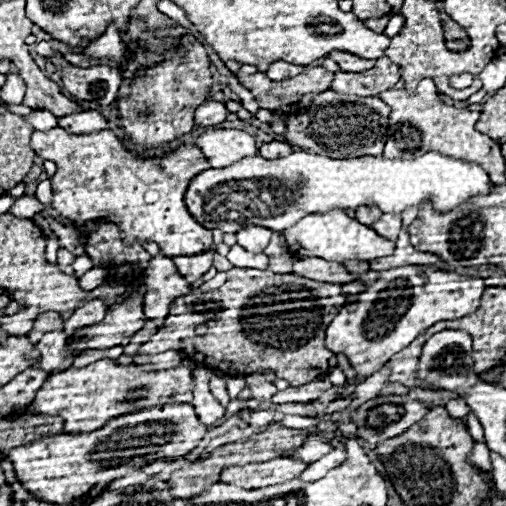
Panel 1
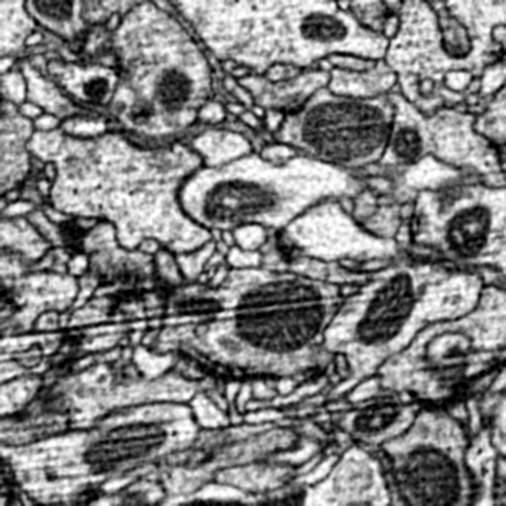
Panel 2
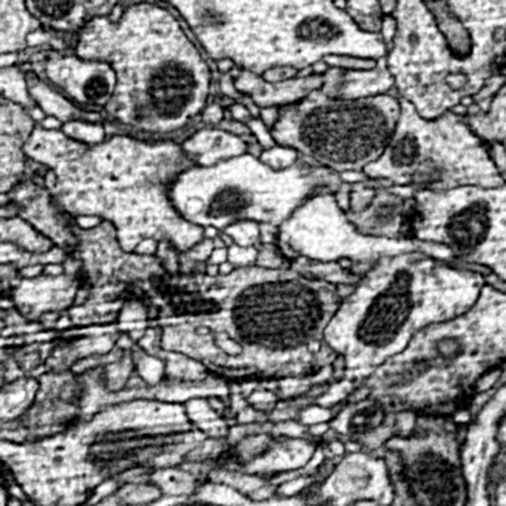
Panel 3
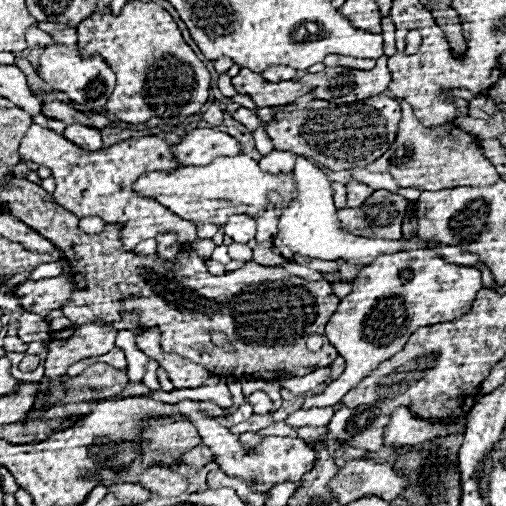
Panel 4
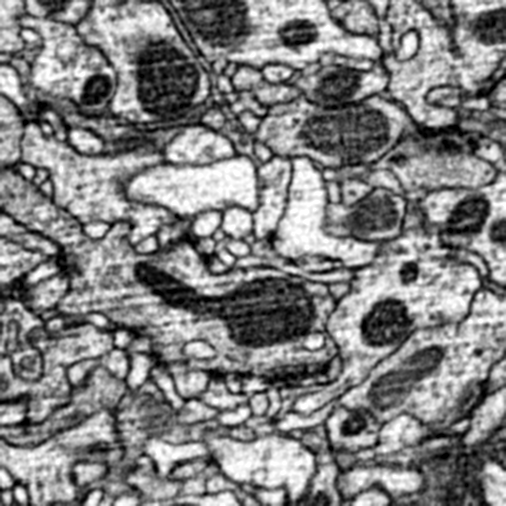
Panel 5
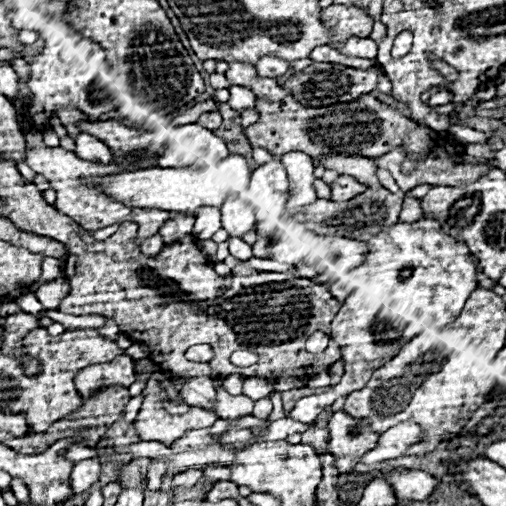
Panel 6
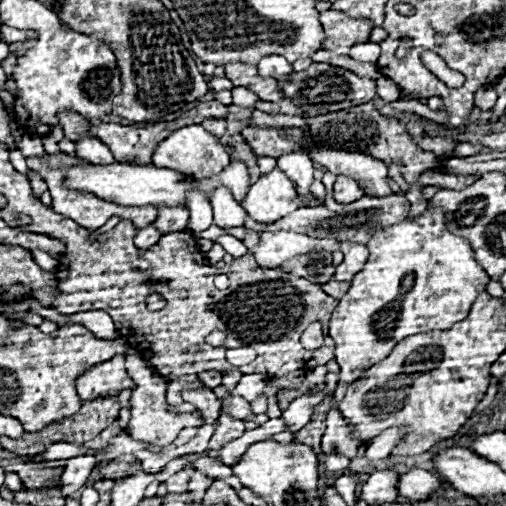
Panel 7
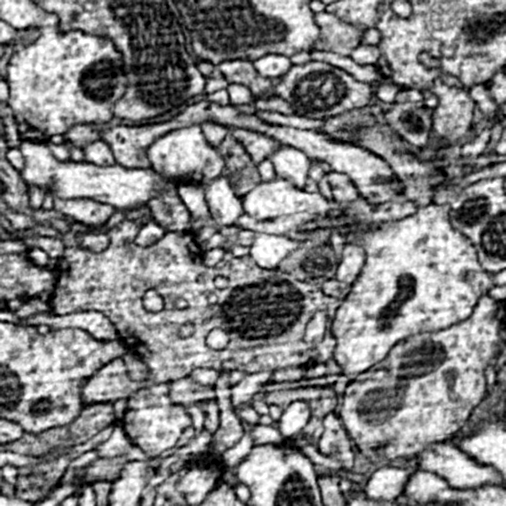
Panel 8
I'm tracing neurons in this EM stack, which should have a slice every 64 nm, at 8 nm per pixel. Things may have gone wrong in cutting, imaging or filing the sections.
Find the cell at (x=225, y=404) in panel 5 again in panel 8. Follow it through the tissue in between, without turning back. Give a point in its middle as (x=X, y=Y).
(x=248, y=413)

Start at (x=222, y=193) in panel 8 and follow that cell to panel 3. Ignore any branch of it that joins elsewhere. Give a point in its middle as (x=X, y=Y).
(x=246, y=233)

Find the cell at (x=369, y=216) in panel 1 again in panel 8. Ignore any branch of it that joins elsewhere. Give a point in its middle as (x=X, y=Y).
(x=343, y=190)

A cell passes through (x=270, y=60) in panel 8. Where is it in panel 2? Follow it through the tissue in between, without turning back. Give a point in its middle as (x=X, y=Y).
(x=278, y=73)

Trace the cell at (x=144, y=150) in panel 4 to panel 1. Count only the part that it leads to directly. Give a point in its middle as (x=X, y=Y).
(x=97, y=178)

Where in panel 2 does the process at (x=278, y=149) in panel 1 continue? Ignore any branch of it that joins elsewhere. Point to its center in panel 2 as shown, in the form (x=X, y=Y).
(x=279, y=154)

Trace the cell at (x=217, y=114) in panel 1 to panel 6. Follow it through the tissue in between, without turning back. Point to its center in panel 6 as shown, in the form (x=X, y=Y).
(x=212, y=120)

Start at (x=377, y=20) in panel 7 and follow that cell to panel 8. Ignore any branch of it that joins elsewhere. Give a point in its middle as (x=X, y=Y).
(x=362, y=12)

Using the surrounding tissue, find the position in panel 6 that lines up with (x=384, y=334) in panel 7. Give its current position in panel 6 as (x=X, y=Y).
(x=388, y=337)

